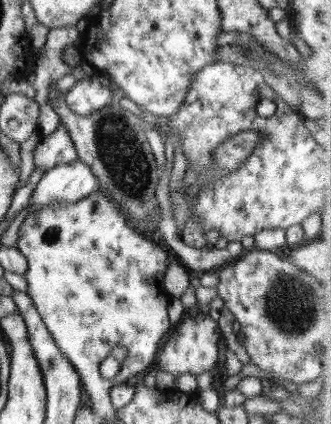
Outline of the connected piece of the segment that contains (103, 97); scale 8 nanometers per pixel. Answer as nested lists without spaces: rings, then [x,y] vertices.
[[[100,73],[78,79],[74,86],[65,93],[66,104],[72,112],[84,117],[92,117],[94,111],[112,103],[113,95],[110,88],[99,81]]]

